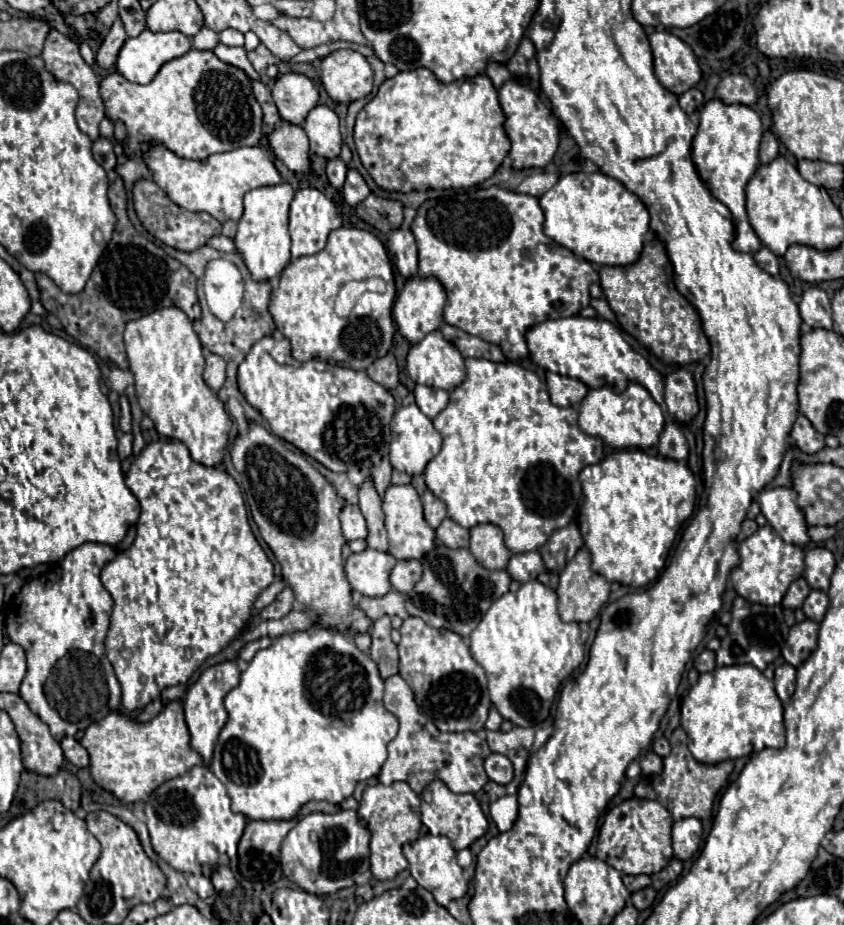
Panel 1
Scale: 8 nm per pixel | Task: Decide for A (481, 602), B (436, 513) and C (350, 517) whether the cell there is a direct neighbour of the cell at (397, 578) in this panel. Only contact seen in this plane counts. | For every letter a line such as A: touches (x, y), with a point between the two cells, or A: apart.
A: touches (419, 579)
B: apart
C: apart

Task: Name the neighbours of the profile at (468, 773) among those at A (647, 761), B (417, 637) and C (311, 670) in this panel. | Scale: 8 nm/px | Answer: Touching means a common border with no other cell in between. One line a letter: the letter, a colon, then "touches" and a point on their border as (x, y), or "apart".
A: apart
B: touches (427, 716)
C: touches (397, 729)

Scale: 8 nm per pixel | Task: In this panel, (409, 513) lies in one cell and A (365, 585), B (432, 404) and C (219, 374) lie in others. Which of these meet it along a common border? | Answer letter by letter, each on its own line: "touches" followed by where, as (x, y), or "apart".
A: touches (392, 556)
B: apart
C: apart

